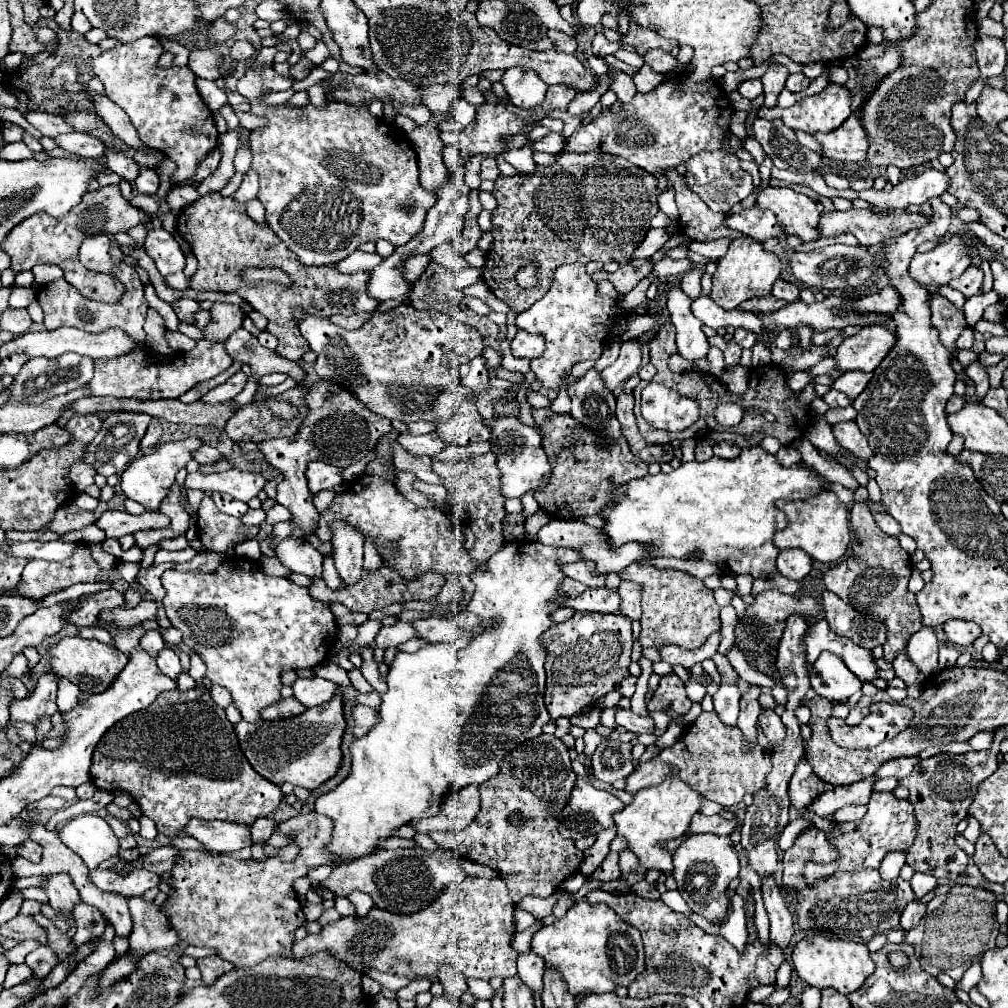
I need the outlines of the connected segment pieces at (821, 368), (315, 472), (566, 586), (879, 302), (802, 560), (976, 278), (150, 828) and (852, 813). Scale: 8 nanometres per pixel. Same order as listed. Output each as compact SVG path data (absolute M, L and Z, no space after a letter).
M827 357L827 359L819 361L815 367L811 367L809 371L811 371L813 375L833 375L833 379L837 379L837 377L841 375L841 371L837 371L835 367L837 367L837 363L835 363L831 357Z
M322 461L310 462L305 471L310 492L316 494L322 490L331 490L343 483L340 471L341 468Z
M565 579L559 589L561 589L565 595L579 595L579 593L585 591L585 585L579 583L579 581L575 581L575 579Z
M889 285L877 293L871 293L871 295L865 295L861 299L855 299L849 303L855 311L859 313L885 313L885 315L893 315L893 311L897 311L897 307L901 305L899 303L899 297L897 297L897 291Z
M783 549L777 557L777 569L791 581L801 581L811 571L813 559L803 549Z
M969 265L969 269L967 269L961 277L953 279L953 283L949 283L949 285L951 285L953 289L959 289L959 291L969 299L969 297L981 293L981 281L983 281L983 271L981 271L981 267Z
M145 815L139 819L139 823L141 823L141 831L139 831L139 835L141 835L143 839L147 839L147 841L153 841L153 839L157 837L157 827L155 827L155 823L149 821Z
M849 805L849 807L843 807L841 811L835 813L835 821L839 821L839 823L843 823L843 821L857 821L865 813L867 813L865 805Z

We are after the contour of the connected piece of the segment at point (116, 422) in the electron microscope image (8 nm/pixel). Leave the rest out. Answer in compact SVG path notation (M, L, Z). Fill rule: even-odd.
M121 411L121 413L113 413L109 415L97 437L93 439L93 443L89 443L89 455L85 459L85 463L89 463L97 473L109 477L109 475L119 475L125 471L125 465L129 467L129 463L137 457L139 453L139 443L141 443L141 437L145 435L145 429L149 425L151 417L145 415L145 413L127 413L127 411Z

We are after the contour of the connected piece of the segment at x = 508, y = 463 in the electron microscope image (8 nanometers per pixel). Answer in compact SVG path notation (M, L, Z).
M517 417L495 419L489 443L491 451L497 457L497 467L501 471L501 495L505 499L521 499L525 493L535 491L543 483L543 479L551 475L549 459L541 447L541 435L533 427L521 423Z

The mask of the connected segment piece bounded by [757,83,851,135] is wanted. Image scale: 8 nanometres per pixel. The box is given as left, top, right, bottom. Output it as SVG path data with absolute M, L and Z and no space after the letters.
M833 83L827 85L817 95L803 97L789 109L759 107L759 111L757 111L757 117L763 117L767 121L783 119L783 123L787 127L805 131L809 135L815 135L817 131L829 133L829 131L837 129L849 115L851 115L849 91L845 87L833 85Z

